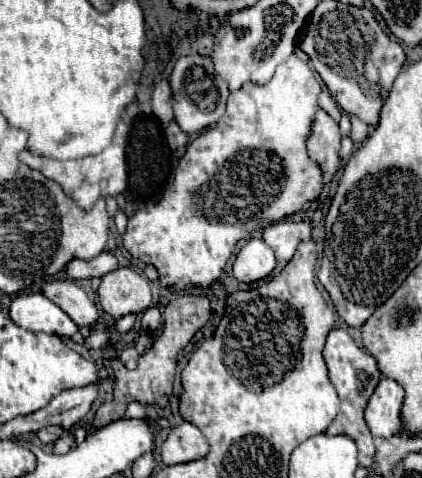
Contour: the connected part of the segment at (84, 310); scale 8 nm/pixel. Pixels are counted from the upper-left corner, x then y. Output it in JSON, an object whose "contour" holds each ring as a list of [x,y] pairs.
{"contour":[[[53,281],[43,285],[43,295],[59,305],[79,327],[93,327],[101,321],[99,307],[73,281]]]}

